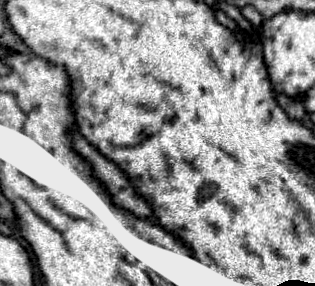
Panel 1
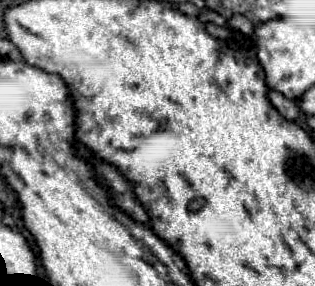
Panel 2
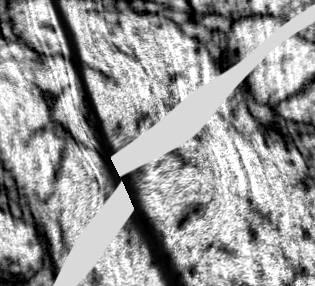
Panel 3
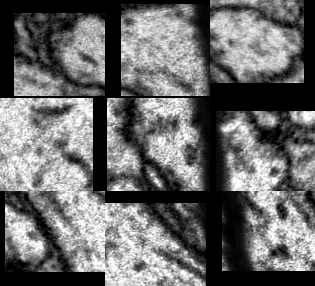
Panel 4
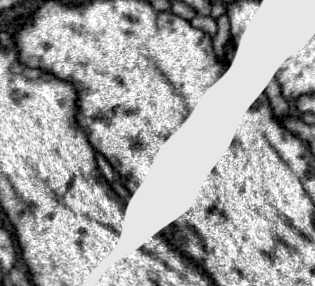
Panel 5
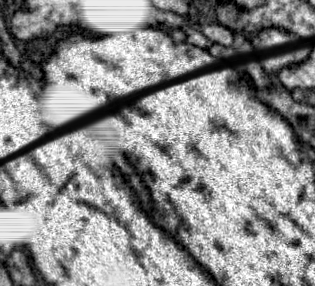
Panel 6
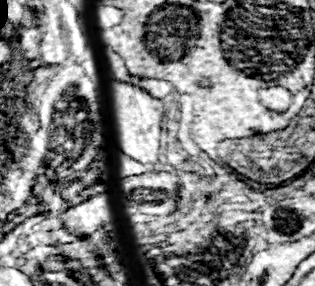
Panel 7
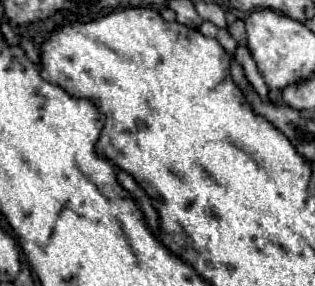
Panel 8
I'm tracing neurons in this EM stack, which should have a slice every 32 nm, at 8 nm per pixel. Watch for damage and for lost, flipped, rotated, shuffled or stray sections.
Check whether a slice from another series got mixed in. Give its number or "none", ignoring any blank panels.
7

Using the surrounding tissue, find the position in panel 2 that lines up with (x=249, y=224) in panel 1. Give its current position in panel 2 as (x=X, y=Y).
(x=238, y=237)

